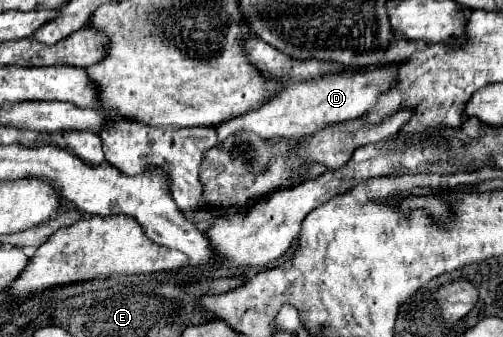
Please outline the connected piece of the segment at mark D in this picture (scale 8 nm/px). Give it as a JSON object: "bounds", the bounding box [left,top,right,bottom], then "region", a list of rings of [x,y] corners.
{"bounds":[214,63,400,141],"region":[[[388,63],[362,73],[336,73],[336,75],[330,73],[318,79],[292,83],[284,91],[280,91],[274,99],[270,99],[270,103],[264,103],[260,109],[216,125],[214,129],[216,129],[218,141],[224,141],[230,135],[236,135],[240,131],[250,131],[262,139],[302,137],[302,135],[312,135],[330,123],[362,117],[378,103],[378,99],[386,91],[392,89],[398,67],[400,63]]]}

